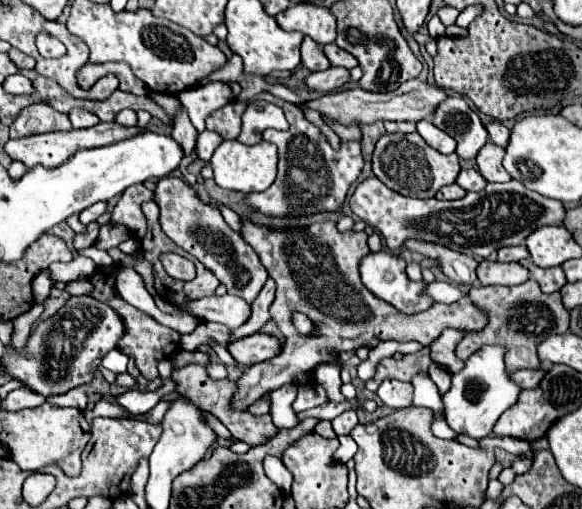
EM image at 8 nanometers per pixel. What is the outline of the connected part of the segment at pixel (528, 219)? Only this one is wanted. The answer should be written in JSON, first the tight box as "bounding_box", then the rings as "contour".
{"bounding_box":[350,177,564,259],"contour":[[[370,177],[362,181],[350,197],[352,211],[370,227],[382,233],[390,251],[400,249],[406,239],[422,239],[452,247],[460,253],[488,259],[492,251],[506,245],[522,245],[524,239],[542,225],[560,225],[564,219],[564,205],[556,199],[542,197],[526,189],[520,181],[488,183],[478,193],[466,193],[458,201],[412,199],[388,189],[380,179]]]}

